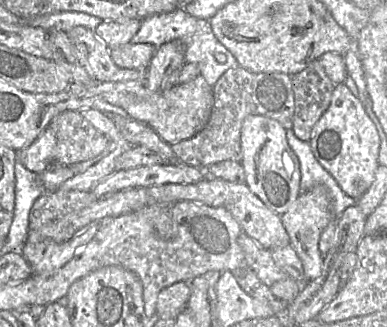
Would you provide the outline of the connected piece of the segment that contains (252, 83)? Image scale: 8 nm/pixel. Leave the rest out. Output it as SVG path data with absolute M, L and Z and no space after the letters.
M242 67L226 71L212 87L213 107L206 126L188 140L171 145L178 163L205 170L221 161L241 162L241 127L249 115L261 115L292 129L295 101L291 76L253 73Z

